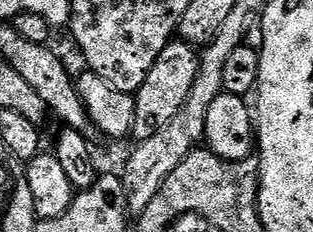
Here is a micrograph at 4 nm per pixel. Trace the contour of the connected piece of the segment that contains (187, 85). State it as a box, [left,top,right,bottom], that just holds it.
[131,38,200,141]

